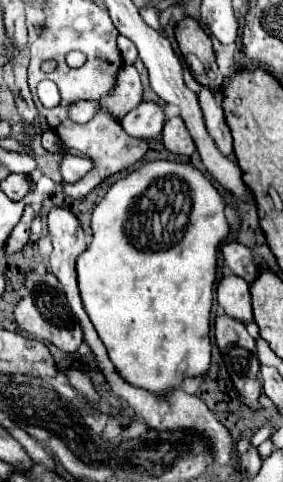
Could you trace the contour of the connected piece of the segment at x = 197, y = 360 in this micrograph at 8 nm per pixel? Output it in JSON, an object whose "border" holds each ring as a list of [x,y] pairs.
{"border":[[[159,160],[159,162],[147,162],[141,168],[133,170],[131,174],[127,174],[125,178],[117,180],[109,188],[105,198],[93,210],[93,218],[91,218],[93,240],[87,246],[87,250],[77,258],[79,292],[81,292],[81,300],[83,300],[85,312],[91,318],[101,342],[105,344],[109,360],[113,362],[117,374],[123,376],[123,380],[127,380],[127,384],[143,388],[143,390],[155,394],[157,398],[165,398],[167,392],[171,394],[173,390],[177,390],[183,384],[185,378],[205,376],[207,370],[209,370],[209,362],[211,362],[209,310],[211,310],[211,302],[213,302],[213,280],[217,276],[217,246],[229,234],[229,224],[225,220],[223,208],[225,208],[225,204],[223,204],[217,188],[197,168],[193,168],[189,164],[177,164],[177,162]]]}

